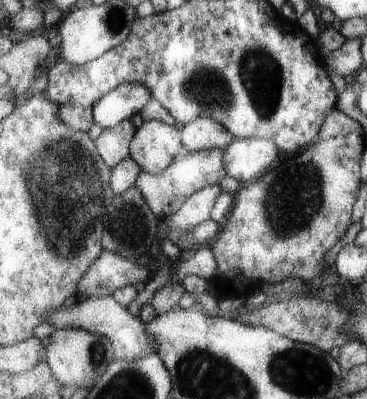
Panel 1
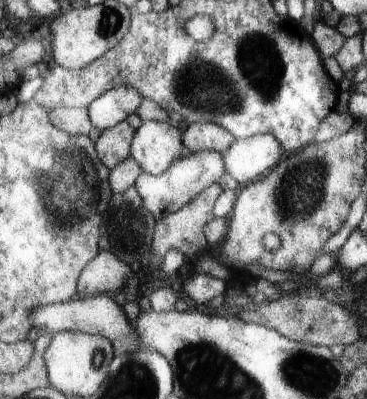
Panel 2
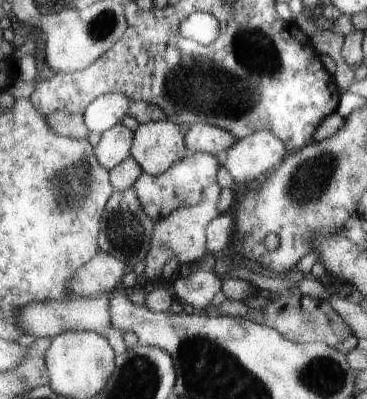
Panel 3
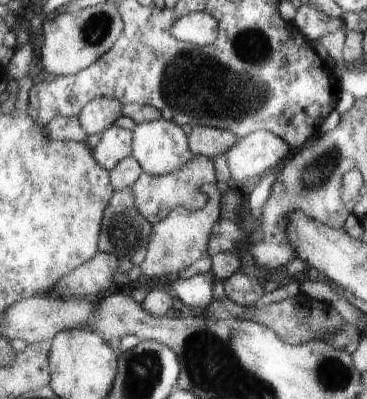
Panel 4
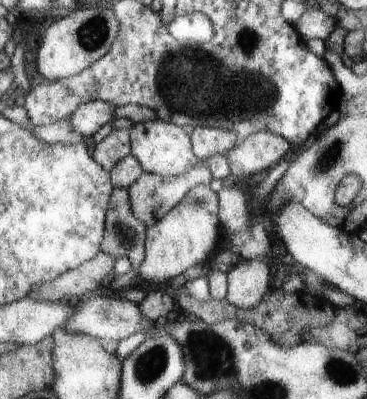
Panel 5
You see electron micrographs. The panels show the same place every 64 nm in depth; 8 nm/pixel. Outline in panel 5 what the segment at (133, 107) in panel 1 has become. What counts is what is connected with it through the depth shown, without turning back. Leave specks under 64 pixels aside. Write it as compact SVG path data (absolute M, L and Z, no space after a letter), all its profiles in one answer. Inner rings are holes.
M103 98L87 102L71 118L73 128L77 128L79 134L83 134L85 138L91 138L101 128L113 124L115 120L117 120L117 106L109 100L103 100Z

